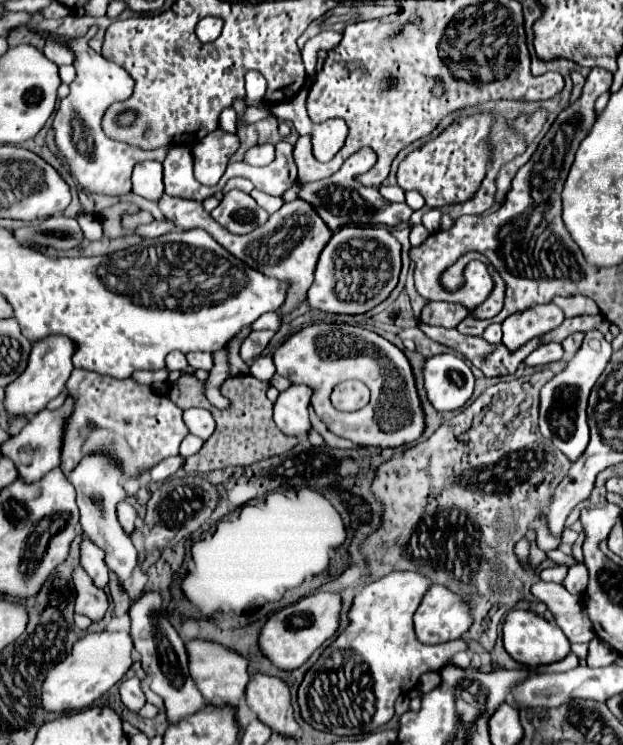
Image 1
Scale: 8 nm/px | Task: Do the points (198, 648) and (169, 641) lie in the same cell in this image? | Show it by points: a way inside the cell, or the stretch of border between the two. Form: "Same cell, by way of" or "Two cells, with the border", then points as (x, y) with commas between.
Two cells, with the border (184, 643), (188, 655), (189, 675), (193, 678), (194, 684), (201, 692), (202, 698), (205, 698), (208, 704)

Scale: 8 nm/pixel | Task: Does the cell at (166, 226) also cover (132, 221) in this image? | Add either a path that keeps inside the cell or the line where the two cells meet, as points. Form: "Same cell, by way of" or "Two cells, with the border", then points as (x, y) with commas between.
Two cells, with the border (131, 233), (135, 229), (140, 228), (140, 226), (156, 222)

